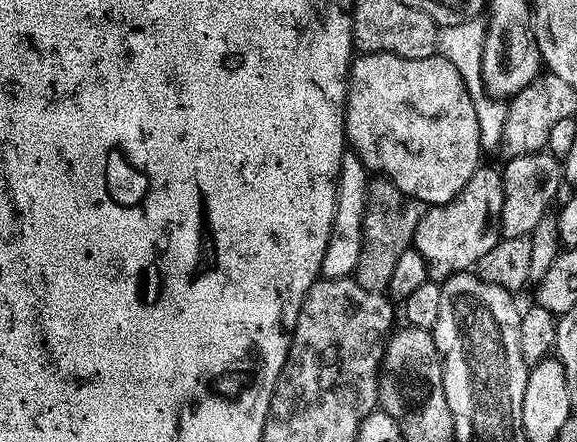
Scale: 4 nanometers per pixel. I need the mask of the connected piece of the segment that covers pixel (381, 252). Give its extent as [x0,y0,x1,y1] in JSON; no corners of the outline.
[353,175,424,294]

